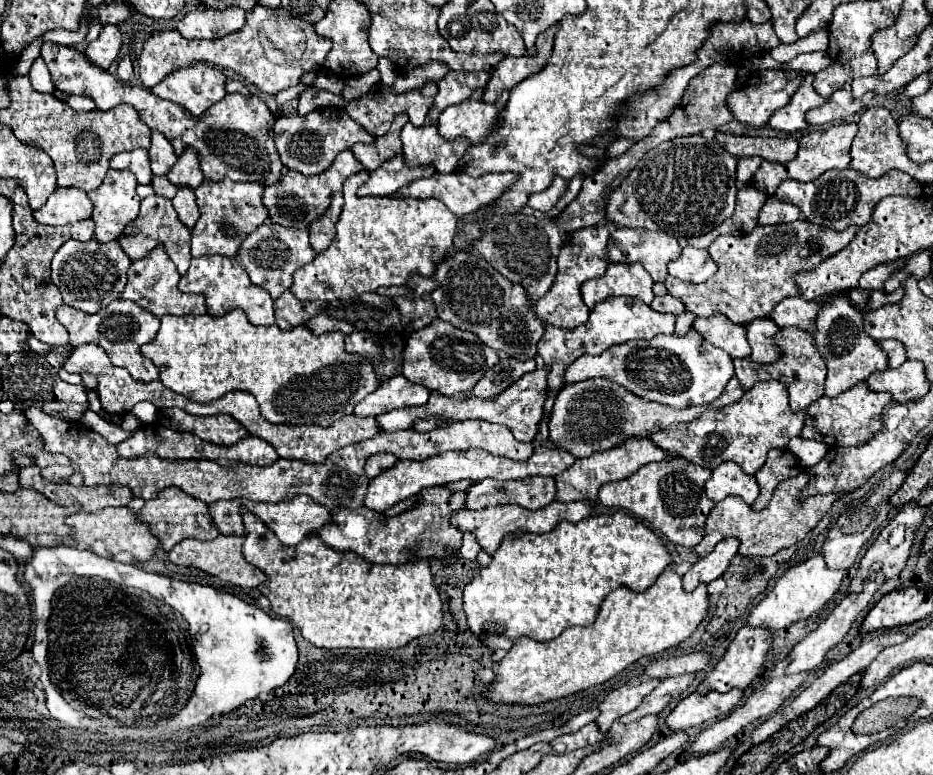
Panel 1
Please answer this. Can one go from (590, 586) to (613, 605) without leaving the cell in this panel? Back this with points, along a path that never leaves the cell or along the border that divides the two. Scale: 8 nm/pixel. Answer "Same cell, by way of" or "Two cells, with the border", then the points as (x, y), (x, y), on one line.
Two cells, with the border (576, 626), (592, 625), (597, 618), (597, 613), (605, 597), (620, 586), (625, 586), (638, 592), (649, 588)

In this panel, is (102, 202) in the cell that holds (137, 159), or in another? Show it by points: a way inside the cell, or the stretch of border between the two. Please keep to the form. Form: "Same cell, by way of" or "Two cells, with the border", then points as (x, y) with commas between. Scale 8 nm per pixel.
Two cells, with the border (110, 168), (116, 170), (128, 169), (129, 171), (132, 171), (135, 174), (138, 183)

